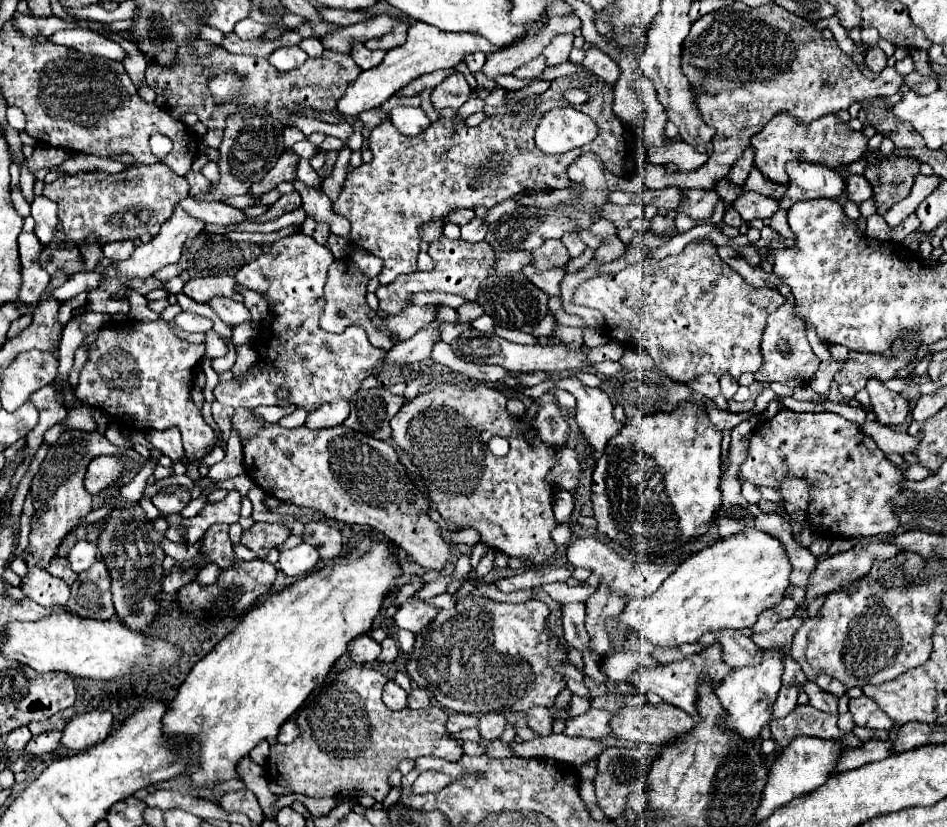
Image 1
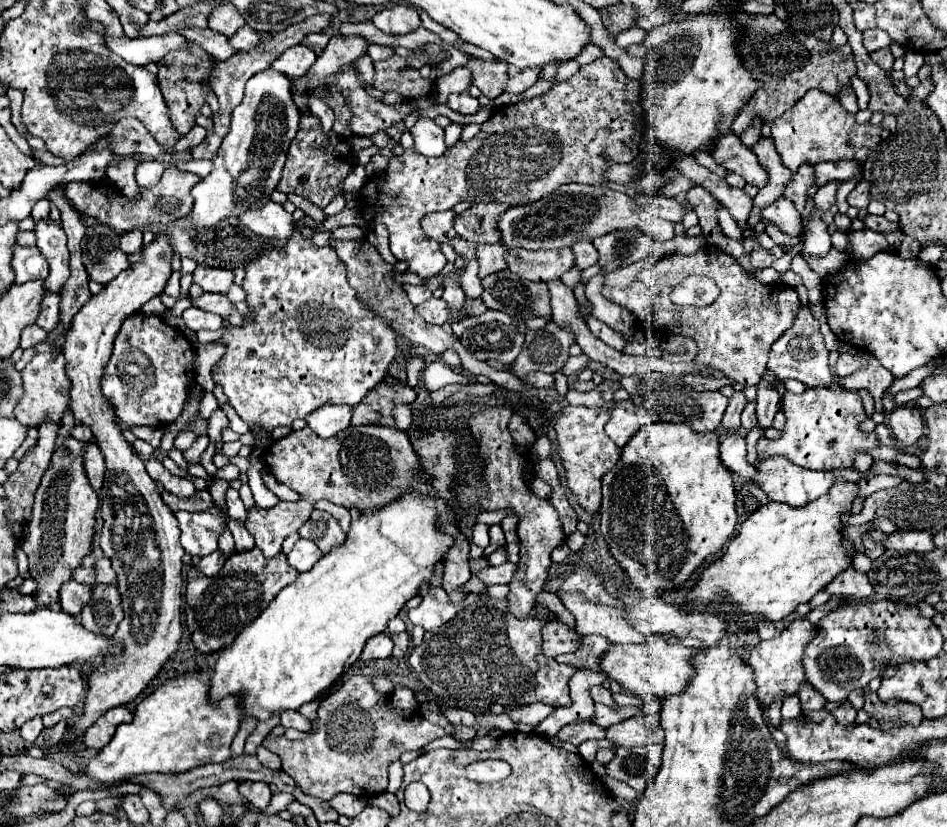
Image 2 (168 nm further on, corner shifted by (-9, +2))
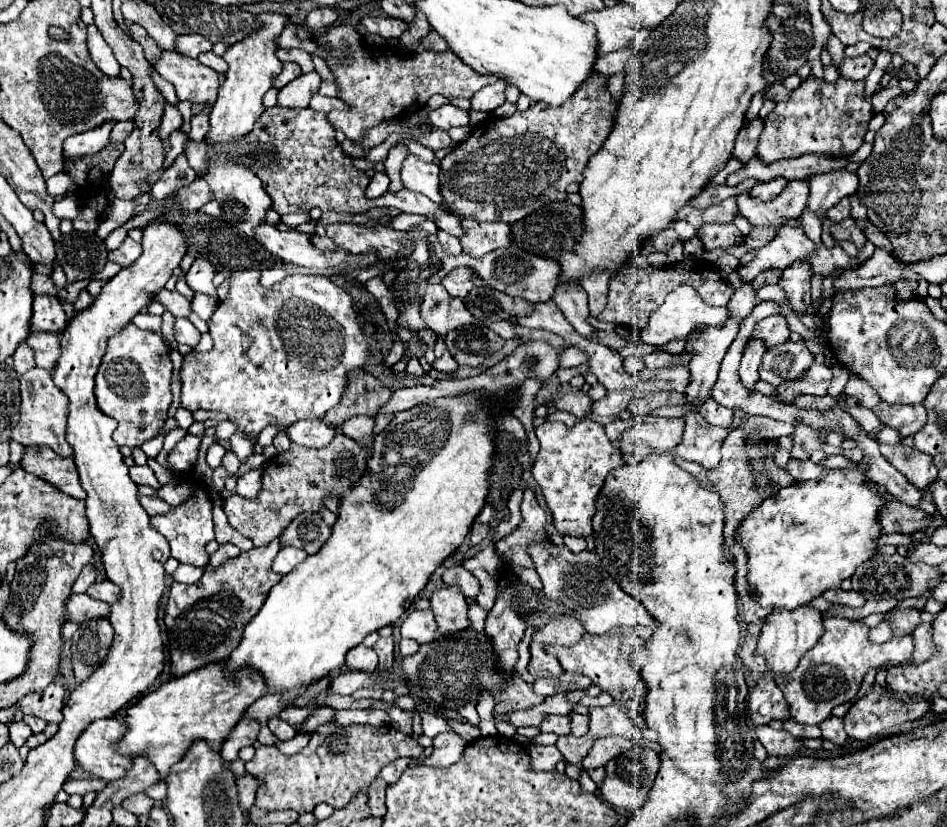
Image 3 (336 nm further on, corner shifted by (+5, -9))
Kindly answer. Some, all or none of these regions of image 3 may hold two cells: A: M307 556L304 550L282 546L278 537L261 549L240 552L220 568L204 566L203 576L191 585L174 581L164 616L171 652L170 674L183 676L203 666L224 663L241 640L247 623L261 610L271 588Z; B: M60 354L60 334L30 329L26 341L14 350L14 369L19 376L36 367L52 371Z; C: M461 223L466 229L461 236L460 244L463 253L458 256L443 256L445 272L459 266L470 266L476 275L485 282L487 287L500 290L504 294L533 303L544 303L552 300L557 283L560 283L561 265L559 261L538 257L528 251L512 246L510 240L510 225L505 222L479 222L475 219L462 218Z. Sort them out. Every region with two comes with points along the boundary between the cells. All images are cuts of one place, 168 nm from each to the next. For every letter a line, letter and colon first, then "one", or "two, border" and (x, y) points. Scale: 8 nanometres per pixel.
A: two, border (282, 546), (271, 564), (272, 568), (282, 576)
B: two, border (26, 341), (33, 351), (36, 366)
C: two, border (511, 246), (498, 247), (479, 257), (463, 253)

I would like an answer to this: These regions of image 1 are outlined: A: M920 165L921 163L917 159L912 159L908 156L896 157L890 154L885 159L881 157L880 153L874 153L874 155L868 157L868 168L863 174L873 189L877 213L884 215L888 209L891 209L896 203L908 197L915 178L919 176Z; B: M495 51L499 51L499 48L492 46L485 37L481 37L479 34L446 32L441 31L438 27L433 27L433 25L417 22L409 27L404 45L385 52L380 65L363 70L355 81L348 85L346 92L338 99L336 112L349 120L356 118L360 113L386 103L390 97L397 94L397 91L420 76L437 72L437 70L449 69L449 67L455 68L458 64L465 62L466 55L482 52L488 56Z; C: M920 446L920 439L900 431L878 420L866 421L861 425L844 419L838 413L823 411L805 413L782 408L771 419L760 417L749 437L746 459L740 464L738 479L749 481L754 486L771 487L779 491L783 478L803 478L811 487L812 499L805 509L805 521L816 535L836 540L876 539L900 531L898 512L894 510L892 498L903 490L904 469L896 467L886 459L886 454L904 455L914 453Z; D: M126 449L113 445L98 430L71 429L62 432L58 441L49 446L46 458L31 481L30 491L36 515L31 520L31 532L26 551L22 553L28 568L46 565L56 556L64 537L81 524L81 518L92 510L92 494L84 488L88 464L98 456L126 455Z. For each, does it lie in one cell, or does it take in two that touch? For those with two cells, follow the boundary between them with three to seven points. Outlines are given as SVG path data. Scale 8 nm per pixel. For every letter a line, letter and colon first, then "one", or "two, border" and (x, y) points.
A: one
B: one
C: two, border (861, 426), (861, 430), (885, 454)
D: one

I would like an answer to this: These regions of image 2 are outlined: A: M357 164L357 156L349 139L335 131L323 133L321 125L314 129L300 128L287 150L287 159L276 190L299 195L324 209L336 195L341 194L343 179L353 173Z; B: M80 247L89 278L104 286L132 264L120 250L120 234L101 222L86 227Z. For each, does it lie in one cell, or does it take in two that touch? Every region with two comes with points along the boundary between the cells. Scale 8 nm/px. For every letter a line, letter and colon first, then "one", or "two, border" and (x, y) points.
A: one
B: one

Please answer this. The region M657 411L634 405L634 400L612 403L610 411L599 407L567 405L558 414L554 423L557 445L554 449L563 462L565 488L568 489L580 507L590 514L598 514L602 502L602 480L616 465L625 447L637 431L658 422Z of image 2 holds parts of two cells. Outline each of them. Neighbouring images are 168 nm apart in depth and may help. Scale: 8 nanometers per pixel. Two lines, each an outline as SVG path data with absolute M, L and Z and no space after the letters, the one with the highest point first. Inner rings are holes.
M634 400L612 403L605 431L619 448L625 447L637 431L658 422L657 411L634 405Z
M567 405L554 423L557 438L554 451L563 462L565 488L577 498L580 507L590 514L598 514L602 502L603 477L622 455L622 448L615 445L605 431L608 419L609 411L603 408Z

